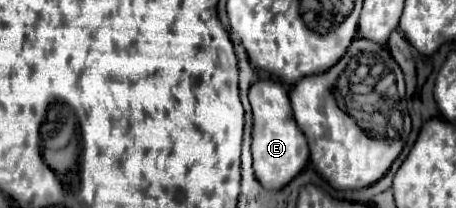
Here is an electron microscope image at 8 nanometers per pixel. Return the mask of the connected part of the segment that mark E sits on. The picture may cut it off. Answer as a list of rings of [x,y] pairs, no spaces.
[[[260,79],[250,87],[250,105],[254,113],[254,131],[252,131],[252,157],[254,173],[262,187],[270,191],[280,191],[288,185],[308,161],[308,143],[302,131],[298,131],[292,119],[292,107],[288,91],[282,83],[274,79]]]

